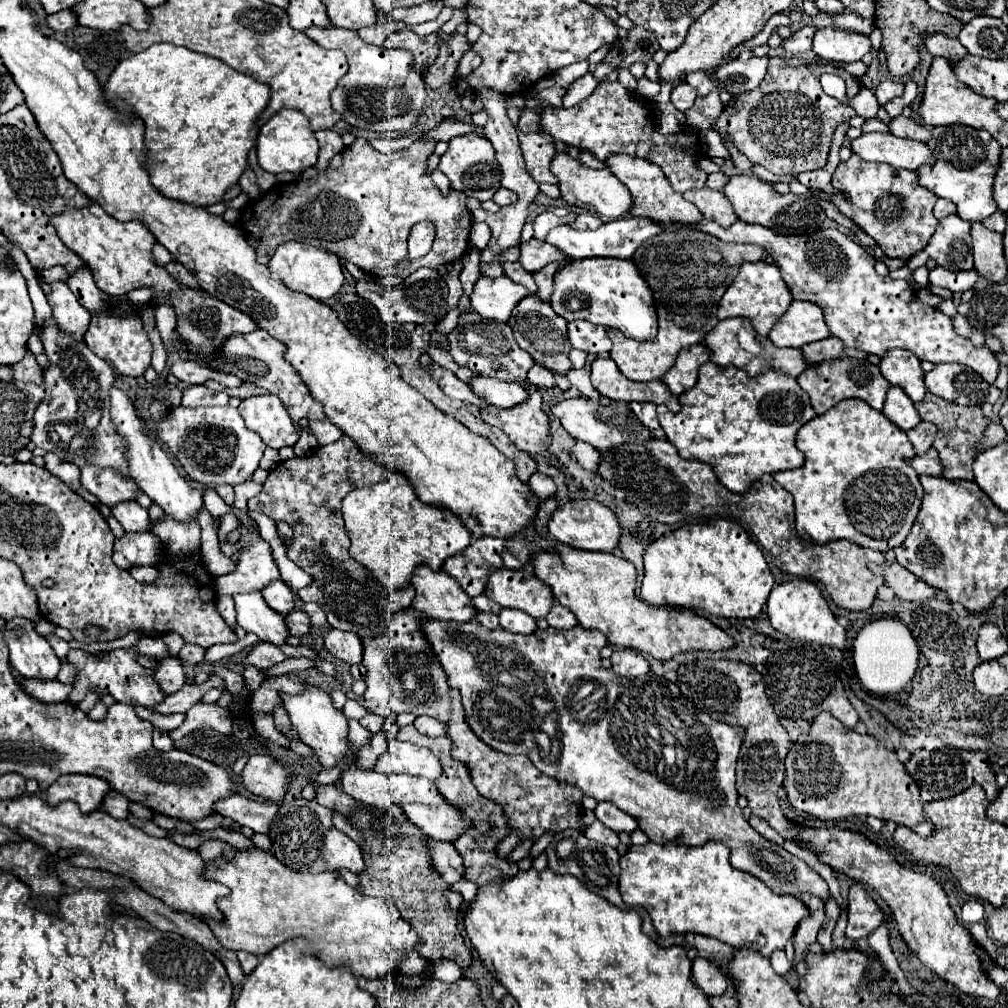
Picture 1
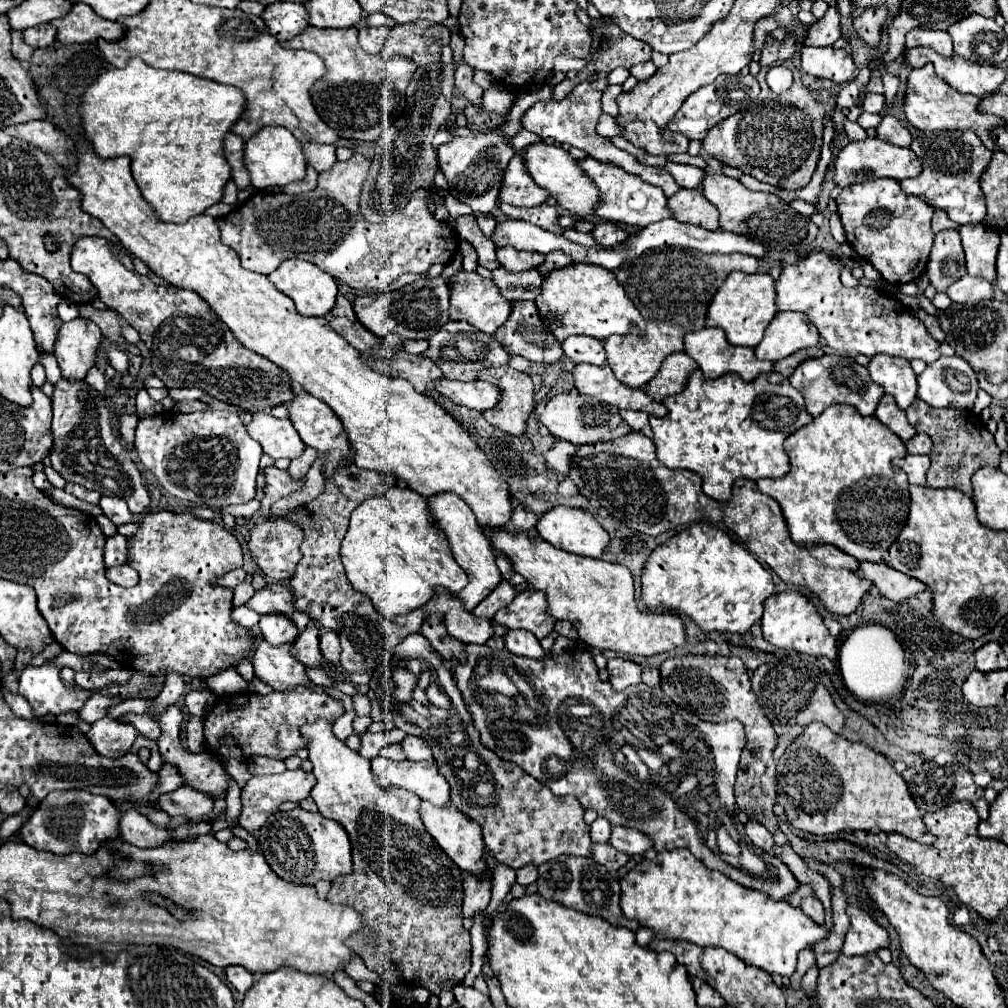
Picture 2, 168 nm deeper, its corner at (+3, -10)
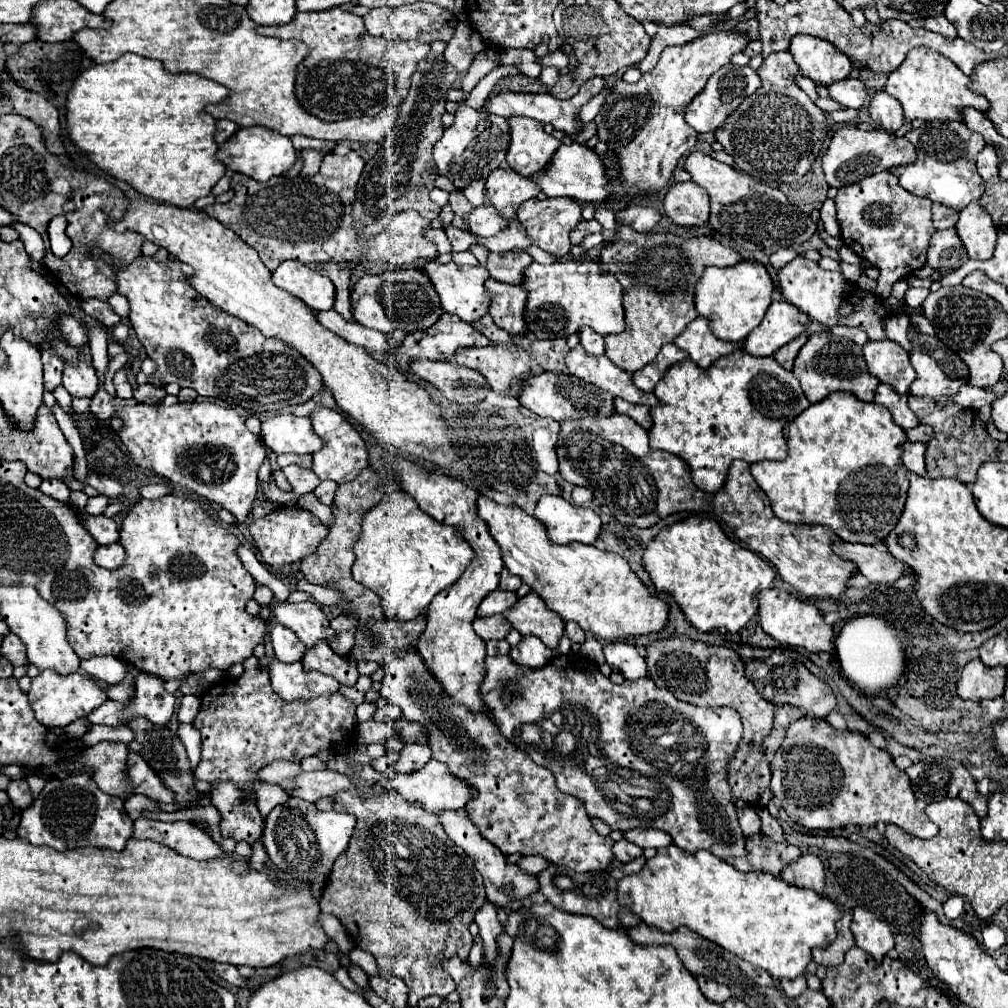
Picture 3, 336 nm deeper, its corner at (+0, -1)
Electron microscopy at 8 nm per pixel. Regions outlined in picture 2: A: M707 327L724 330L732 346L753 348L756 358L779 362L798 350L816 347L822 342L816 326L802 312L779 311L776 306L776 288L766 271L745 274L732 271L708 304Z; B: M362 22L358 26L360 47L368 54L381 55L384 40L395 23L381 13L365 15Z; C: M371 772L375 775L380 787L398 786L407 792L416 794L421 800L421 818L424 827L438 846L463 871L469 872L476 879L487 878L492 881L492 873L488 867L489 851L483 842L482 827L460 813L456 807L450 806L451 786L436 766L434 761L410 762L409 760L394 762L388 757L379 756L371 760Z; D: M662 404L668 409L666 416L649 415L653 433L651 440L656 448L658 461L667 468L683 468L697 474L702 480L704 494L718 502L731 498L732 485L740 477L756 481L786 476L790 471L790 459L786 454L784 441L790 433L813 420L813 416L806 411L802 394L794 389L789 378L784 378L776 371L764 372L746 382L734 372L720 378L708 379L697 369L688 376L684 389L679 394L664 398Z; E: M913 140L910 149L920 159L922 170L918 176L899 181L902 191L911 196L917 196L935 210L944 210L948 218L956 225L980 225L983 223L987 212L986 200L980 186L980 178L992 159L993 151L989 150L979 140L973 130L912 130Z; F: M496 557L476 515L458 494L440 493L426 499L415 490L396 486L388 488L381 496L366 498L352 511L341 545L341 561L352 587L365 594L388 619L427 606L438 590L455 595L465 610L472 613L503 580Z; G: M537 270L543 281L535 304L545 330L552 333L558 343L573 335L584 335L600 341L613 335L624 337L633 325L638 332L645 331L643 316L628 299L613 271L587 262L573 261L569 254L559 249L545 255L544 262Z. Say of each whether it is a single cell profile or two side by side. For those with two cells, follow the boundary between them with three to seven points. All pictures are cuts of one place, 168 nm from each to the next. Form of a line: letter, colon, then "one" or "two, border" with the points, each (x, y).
A: two, border (779, 311), (769, 321), (761, 339), (754, 348)
B: two, border (362, 23), (371, 26), (386, 24), (390, 27)
C: two, border (421, 801), (430, 801), (438, 806), (449, 805)
D: one
E: one
F: two, border (427, 499), (430, 522), (445, 535), (453, 558), (467, 578), (467, 584), (455, 595)
G: two, border (573, 263), (553, 269), (543, 277)

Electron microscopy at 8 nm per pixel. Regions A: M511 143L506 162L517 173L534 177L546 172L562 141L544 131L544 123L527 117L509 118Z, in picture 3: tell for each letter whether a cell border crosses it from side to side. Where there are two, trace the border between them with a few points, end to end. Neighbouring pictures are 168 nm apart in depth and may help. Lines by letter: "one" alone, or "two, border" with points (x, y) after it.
A: one

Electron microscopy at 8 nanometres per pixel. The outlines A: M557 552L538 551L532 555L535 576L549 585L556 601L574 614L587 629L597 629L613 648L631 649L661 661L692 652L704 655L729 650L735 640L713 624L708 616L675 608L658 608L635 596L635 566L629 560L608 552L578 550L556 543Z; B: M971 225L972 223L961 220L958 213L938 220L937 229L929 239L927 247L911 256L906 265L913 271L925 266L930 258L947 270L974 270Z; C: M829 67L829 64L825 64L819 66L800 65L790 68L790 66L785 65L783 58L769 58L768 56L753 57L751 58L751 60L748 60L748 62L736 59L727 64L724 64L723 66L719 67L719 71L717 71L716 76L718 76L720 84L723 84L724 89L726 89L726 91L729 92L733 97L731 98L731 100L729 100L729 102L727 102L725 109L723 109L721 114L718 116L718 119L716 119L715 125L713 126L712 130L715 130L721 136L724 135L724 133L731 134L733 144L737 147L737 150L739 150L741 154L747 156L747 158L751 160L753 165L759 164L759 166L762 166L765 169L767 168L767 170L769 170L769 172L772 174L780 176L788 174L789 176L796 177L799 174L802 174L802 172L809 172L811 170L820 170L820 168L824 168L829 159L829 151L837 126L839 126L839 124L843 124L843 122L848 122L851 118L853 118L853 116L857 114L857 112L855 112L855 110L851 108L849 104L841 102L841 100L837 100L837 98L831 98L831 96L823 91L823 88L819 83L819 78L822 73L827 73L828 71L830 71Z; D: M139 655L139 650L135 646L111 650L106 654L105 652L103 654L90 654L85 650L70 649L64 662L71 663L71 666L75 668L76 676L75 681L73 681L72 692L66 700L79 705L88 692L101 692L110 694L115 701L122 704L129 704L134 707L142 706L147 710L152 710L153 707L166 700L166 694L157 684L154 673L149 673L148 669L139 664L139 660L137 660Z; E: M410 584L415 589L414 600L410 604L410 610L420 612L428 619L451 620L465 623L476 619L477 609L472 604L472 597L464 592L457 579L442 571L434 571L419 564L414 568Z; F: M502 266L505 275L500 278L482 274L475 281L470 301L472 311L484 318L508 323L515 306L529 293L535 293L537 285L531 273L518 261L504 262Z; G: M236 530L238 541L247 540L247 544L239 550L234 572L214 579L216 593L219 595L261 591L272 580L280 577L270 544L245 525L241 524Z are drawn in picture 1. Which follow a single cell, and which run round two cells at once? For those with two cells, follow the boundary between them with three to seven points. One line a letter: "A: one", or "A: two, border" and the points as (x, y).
A: one
B: one
C: two, border (770, 58), (767, 63), (766, 72), (758, 85), (742, 94), (733, 96)
D: one
E: one
F: two, border (505, 275), (517, 283), (521, 283), (530, 292)
G: one

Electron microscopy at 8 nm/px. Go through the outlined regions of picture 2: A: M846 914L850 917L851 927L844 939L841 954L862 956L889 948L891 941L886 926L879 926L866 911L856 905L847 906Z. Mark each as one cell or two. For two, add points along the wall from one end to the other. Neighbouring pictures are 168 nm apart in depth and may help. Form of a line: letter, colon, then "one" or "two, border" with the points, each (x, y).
A: one

